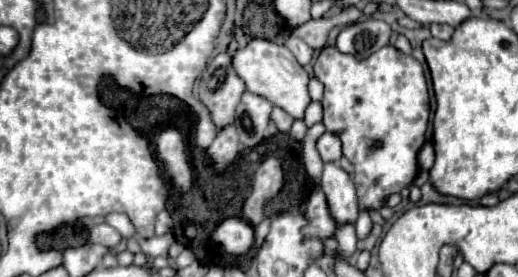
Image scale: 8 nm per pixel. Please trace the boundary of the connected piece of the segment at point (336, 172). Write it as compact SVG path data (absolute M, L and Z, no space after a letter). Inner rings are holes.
M328 162L324 164L320 188L328 198L328 208L332 210L332 218L336 224L354 224L358 220L358 198L356 188L348 172L340 166Z

